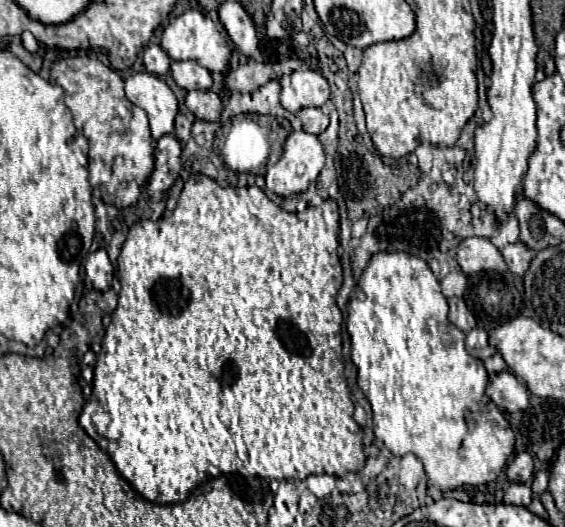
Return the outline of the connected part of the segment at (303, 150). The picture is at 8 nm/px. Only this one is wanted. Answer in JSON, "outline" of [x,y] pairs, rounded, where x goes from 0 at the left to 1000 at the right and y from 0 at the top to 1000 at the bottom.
{"outline":[[[520,249],[503,275],[496,306],[474,321],[471,355],[496,374],[527,370],[559,343],[573,317],[573,283],[559,256]]]}

